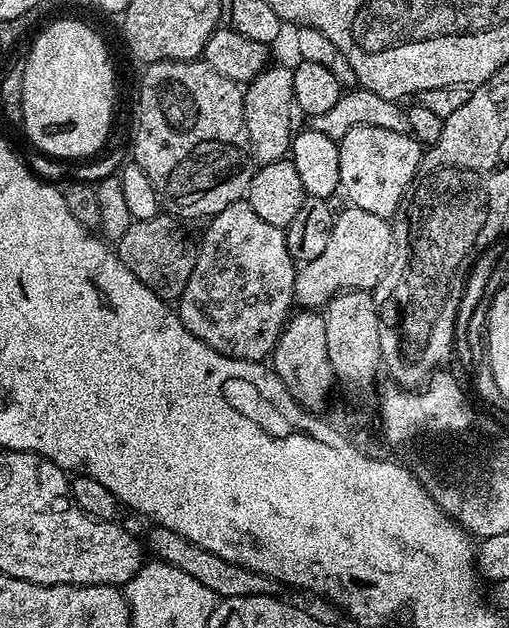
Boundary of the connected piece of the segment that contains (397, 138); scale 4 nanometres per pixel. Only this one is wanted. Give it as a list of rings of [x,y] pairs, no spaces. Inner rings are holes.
[[[352,128],[338,142],[340,152],[340,190],[351,206],[375,213],[384,219],[397,214],[418,166],[423,147],[409,133],[388,132],[388,128]]]

